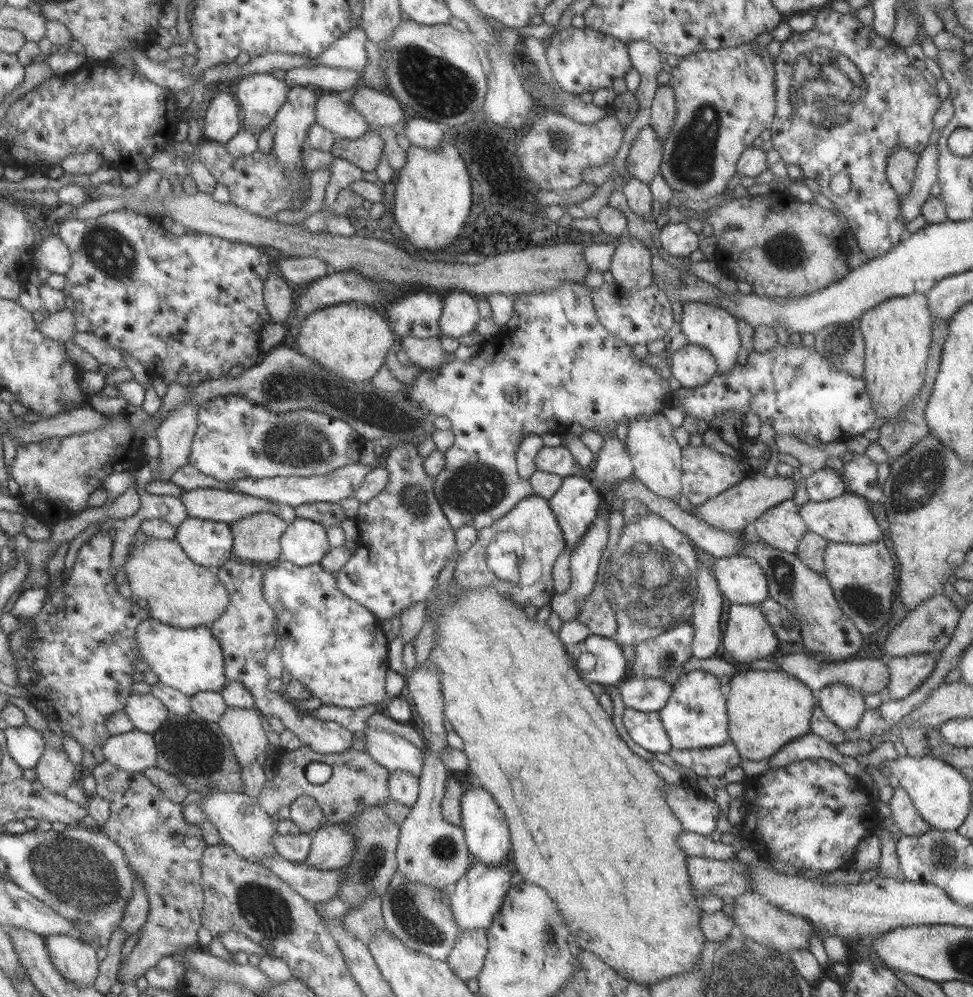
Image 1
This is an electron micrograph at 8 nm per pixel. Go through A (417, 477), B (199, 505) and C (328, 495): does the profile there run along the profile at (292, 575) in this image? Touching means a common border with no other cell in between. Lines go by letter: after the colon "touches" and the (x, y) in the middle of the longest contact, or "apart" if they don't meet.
A: touches (354, 600)
B: apart
C: apart

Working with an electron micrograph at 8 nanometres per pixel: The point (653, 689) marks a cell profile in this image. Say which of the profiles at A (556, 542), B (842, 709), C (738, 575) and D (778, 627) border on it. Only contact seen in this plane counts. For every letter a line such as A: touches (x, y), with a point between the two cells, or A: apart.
A: apart
B: apart
C: apart
D: apart

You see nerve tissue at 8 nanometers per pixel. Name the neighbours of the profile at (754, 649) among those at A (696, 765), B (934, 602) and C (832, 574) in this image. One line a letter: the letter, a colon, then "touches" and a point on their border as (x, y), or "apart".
A: apart
B: apart
C: apart

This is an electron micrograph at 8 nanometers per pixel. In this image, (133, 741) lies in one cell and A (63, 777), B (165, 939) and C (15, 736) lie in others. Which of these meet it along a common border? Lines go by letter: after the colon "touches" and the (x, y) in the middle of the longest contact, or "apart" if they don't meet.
A: apart
B: touches (121, 769)
C: apart

